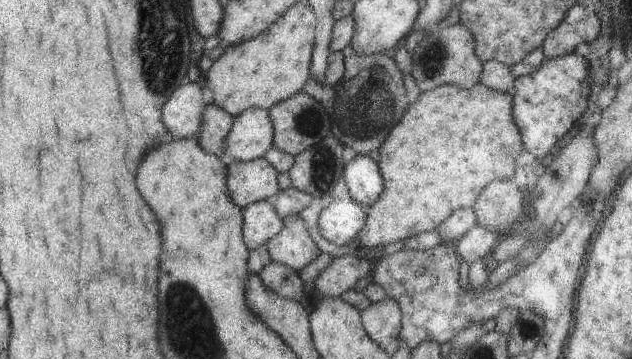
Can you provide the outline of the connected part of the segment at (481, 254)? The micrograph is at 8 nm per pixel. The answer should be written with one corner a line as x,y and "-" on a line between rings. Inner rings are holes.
476,224
458,242
454,242
456,252
458,252
460,260
466,260
468,264
486,260
488,252
492,250
492,246
498,242
500,236
502,234
498,230
490,230
490,228
484,228
482,224

